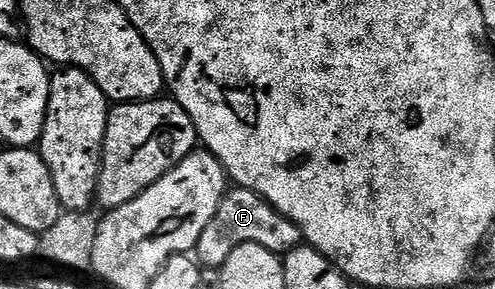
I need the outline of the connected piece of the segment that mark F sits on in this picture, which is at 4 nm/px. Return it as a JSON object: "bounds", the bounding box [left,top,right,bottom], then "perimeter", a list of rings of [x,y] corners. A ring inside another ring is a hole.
{"bounds":[194,187,304,269],"perimeter":[[[236,187],[225,194],[224,199],[218,205],[218,213],[202,229],[202,237],[198,237],[194,255],[201,268],[220,269],[223,268],[226,257],[238,249],[238,245],[262,245],[262,249],[270,249],[270,253],[281,257],[288,255],[294,249],[298,249],[304,243],[304,234],[274,205],[270,205],[258,193],[254,193],[245,187]]]}

